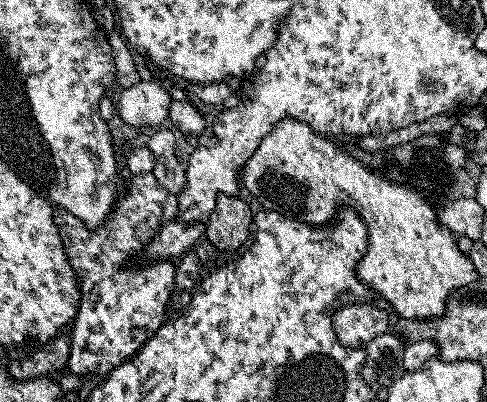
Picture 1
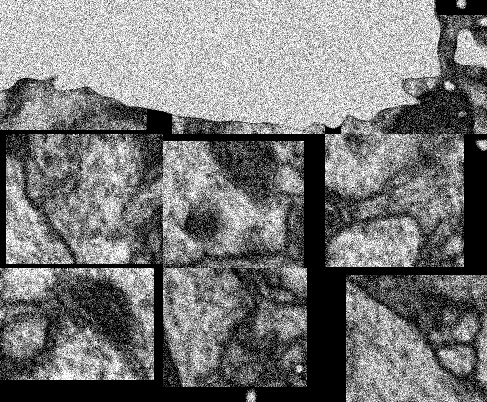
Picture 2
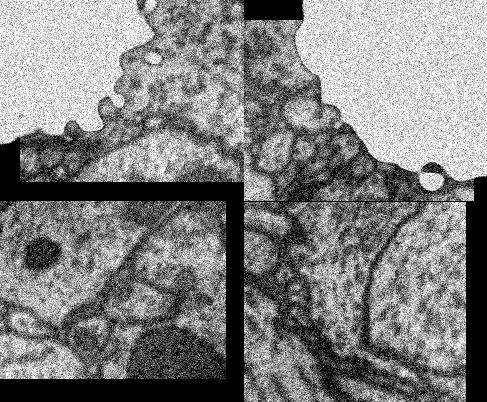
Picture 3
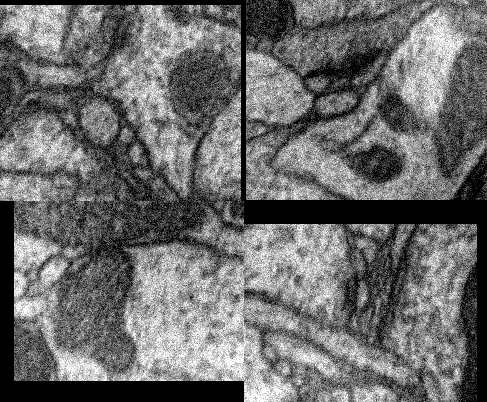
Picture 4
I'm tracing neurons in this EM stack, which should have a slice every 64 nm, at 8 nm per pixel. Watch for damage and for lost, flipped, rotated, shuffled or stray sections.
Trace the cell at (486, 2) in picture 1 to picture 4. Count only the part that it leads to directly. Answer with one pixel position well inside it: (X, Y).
(49, 273)

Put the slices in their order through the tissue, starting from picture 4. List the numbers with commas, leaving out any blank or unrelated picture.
4, 3, 2, 1

